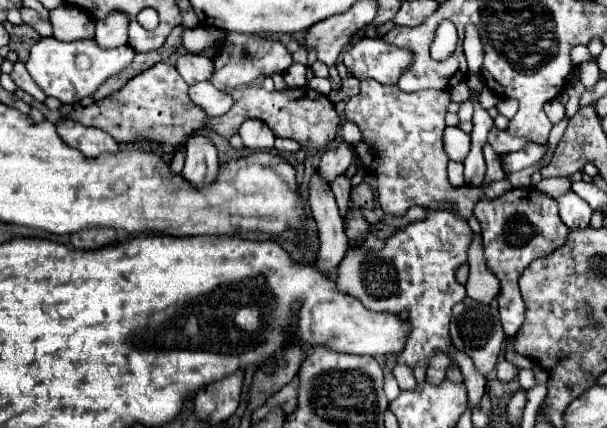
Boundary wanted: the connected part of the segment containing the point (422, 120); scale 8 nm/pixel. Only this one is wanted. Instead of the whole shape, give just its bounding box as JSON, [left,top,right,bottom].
[345,81,483,219]

